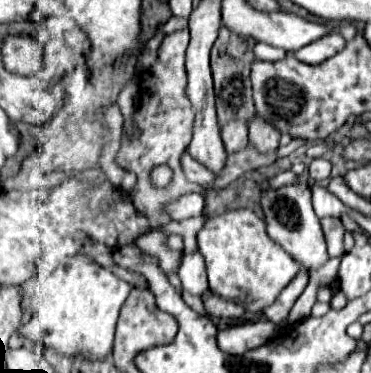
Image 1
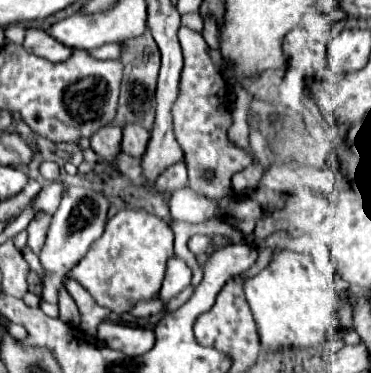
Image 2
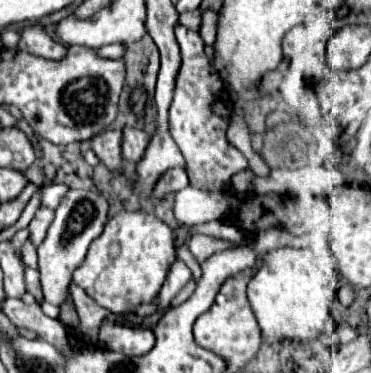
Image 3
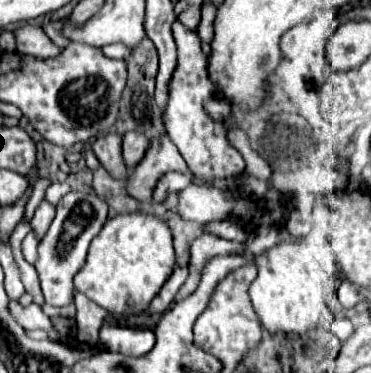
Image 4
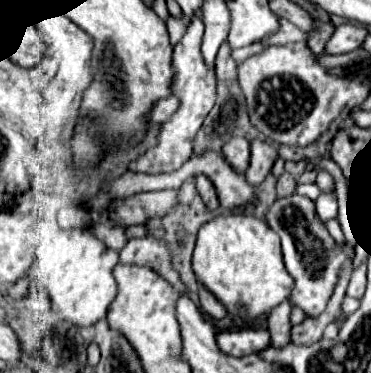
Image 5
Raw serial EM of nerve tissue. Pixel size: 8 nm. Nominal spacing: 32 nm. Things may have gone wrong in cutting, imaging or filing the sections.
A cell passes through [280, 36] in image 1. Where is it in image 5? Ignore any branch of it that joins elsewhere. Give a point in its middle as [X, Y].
[251, 21]

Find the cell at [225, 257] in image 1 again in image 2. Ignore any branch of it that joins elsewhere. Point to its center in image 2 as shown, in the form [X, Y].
[126, 267]

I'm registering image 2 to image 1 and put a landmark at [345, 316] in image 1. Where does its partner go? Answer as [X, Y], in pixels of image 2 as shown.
[25, 316]

